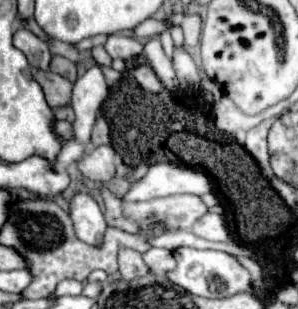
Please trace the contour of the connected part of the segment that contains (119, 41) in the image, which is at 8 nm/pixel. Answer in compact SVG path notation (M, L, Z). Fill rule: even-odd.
M111 34L111 36L107 36L105 50L109 52L111 58L129 60L143 52L143 44L137 38L127 36L127 34Z

